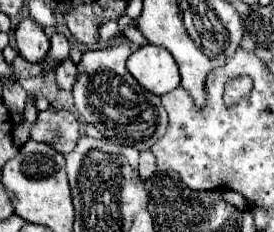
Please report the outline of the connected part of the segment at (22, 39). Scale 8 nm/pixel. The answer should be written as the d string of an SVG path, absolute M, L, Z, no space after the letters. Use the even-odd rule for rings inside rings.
M24 18L16 30L16 48L20 56L36 64L46 58L50 50L50 40L38 22L34 22L32 18Z

